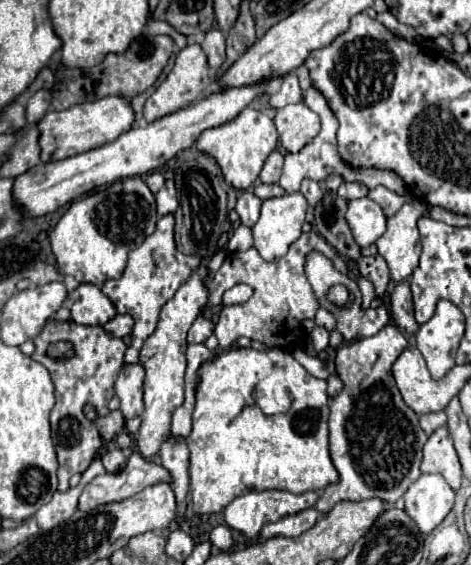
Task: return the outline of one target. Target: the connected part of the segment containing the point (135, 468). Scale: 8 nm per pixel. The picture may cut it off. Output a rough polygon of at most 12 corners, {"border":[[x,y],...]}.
{"border":[[133,453],[123,471],[99,475],[79,509],[123,501],[147,485],[173,483],[163,465]]}

